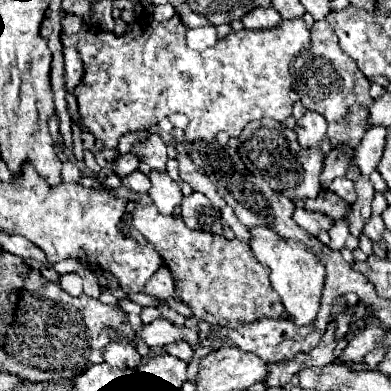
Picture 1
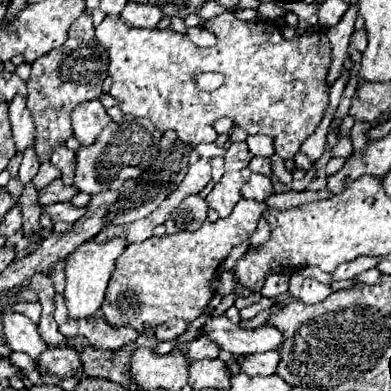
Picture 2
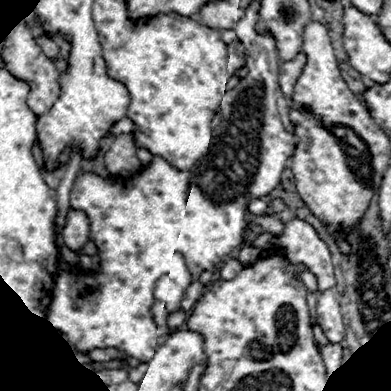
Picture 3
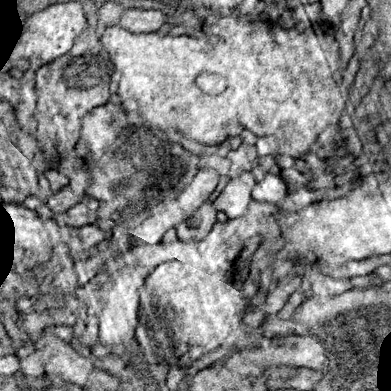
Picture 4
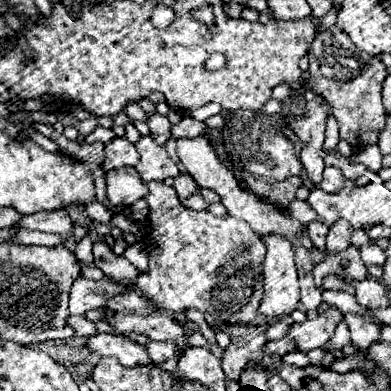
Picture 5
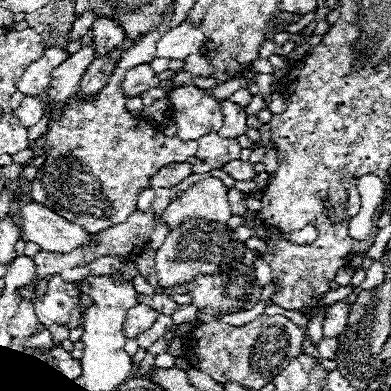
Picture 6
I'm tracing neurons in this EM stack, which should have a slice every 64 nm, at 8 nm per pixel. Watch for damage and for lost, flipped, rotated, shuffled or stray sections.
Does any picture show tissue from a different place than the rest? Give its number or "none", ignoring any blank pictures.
3

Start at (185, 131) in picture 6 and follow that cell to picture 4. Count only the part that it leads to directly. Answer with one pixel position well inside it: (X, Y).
(269, 228)

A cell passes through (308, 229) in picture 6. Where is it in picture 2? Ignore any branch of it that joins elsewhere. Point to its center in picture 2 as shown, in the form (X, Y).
(210, 81)

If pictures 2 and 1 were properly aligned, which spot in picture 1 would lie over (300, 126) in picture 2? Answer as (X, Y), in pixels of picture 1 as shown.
(97, 116)

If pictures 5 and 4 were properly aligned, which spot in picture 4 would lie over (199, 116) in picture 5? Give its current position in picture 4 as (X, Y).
(196, 149)

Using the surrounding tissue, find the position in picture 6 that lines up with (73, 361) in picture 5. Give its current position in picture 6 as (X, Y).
(48, 14)

